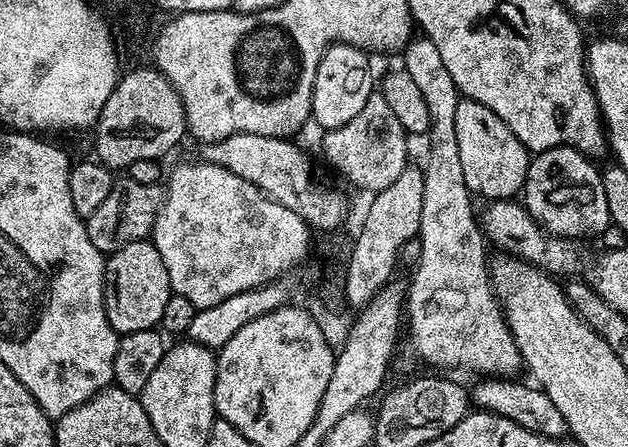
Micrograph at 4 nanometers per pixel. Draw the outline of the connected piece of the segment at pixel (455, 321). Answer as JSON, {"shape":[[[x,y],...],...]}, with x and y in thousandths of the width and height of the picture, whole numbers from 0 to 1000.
{"shape":[[[672,78],[662,81],[650,96],[646,110],[640,112],[639,130],[640,152],[646,154],[651,168],[658,168],[658,186],[664,186],[670,213],[677,219],[677,230],[683,230],[683,266],[686,268],[686,293],[683,313],[686,327],[680,333],[680,369],[672,371],[674,398],[677,400],[677,445],[670,454],[670,508],[667,510],[667,528],[664,532],[664,550],[667,548],[667,586],[661,593],[661,613],[654,620],[654,640],[650,635],[645,647],[645,727],[654,734],[654,772],[661,779],[661,790],[674,808],[682,808],[686,817],[694,817],[694,828],[718,830],[712,826],[752,826],[761,839],[787,839],[790,843],[812,846],[825,826],[834,823],[833,796],[823,776],[823,767],[817,758],[814,736],[807,729],[806,707],[795,680],[795,669],[788,660],[787,647],[782,644],[782,622],[779,617],[779,573],[775,575],[777,541],[772,537],[764,497],[760,492],[760,468],[750,461],[753,452],[753,434],[740,409],[740,380],[734,376],[734,345],[728,331],[728,230],[734,221],[734,210],[728,186],[721,186],[721,177],[715,170],[715,159],[709,159],[709,139],[702,132],[702,121],[696,116],[696,105],[683,85]]]}

